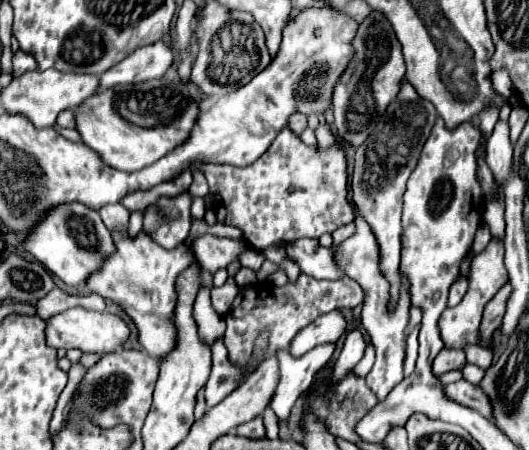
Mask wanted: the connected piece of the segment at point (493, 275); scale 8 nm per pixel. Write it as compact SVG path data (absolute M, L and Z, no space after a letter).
M492 240L484 252L476 254L470 264L470 278L468 278L468 292L464 294L462 302L454 308L446 308L438 320L438 330L440 338L444 342L444 348L456 348L462 350L468 344L480 344L480 322L482 322L482 312L484 306L492 300L492 296L508 282L508 272L502 262L502 250L504 246L496 240Z

